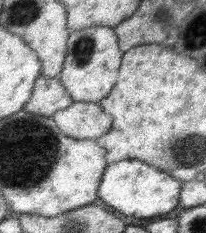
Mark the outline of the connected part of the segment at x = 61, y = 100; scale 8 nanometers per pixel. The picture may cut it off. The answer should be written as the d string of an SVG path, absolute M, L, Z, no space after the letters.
M40 75L33 87L32 97L25 105L26 111L51 117L57 111L72 106L73 102L59 76L50 78Z

